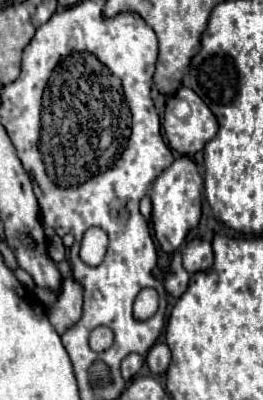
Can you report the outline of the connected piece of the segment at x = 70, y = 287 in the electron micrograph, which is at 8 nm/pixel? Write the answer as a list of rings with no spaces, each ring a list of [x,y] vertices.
[[[66,277],[60,287],[58,301],[48,309],[50,323],[54,329],[62,335],[70,325],[78,321],[82,315],[82,299],[84,299],[84,287],[74,277]]]

